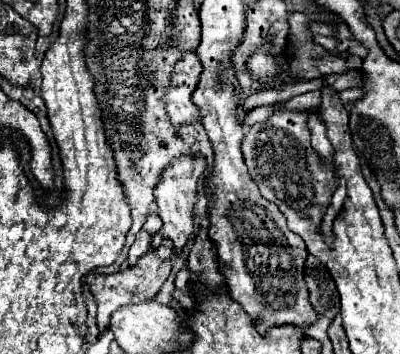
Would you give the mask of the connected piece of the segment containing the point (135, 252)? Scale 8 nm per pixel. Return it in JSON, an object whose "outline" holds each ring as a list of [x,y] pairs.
{"outline":[[[142,228],[134,240],[134,244],[130,246],[130,252],[128,252],[128,262],[130,266],[134,266],[138,262],[140,256],[144,256],[148,250],[150,250],[150,240],[152,240],[152,232],[148,232],[146,228]]]}

